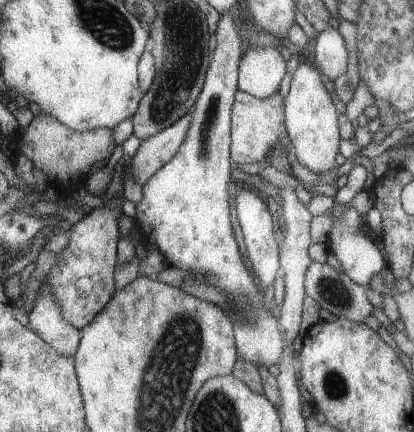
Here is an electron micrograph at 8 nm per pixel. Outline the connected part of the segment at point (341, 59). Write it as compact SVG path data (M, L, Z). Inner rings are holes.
M337 25L328 26L317 36L316 46L313 48L313 58L316 66L324 76L335 80L348 70L348 51L344 38L339 33Z

